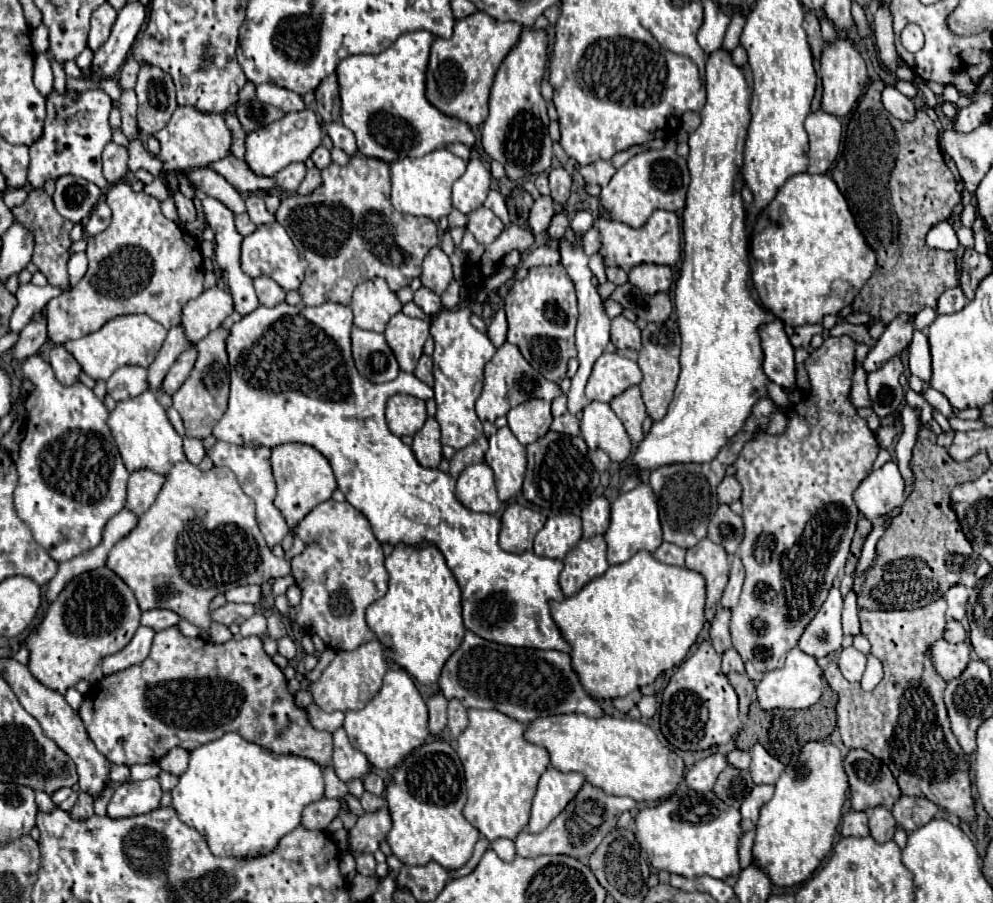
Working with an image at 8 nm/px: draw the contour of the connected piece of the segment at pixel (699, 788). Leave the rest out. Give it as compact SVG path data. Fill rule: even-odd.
M721 753L709 755L703 761L697 761L695 767L685 775L687 785L697 791L697 793L705 793L711 791L715 785L717 775L727 767L727 759Z

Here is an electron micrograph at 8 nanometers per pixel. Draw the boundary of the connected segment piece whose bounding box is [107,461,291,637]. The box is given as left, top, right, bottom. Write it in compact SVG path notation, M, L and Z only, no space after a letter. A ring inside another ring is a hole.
M189 461L175 463L155 499L155 503L139 517L135 529L123 537L109 553L107 567L117 573L135 593L139 607L171 609L183 619L199 627L205 637L209 635L209 601L239 585L259 585L269 577L283 577L291 571L285 559L271 553L257 523L253 501L241 491L235 475L227 467L213 467L201 471Z

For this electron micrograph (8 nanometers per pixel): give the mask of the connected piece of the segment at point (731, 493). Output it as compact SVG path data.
M725 477L723 481L721 481L721 485L717 487L717 499L719 499L719 503L733 503L733 501L737 501L741 497L741 485L737 483L737 479L735 477Z

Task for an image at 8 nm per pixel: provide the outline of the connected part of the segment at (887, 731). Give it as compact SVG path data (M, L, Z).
M943 599L913 611L867 611L859 609L861 633L871 643L871 653L883 663L881 683L865 693L859 683L847 681L837 663L829 663L825 679L839 695L837 727L847 749L861 747L887 763L903 795L927 797L961 821L975 821L971 797L969 757L951 733L943 705L945 681L933 671L925 651L929 643L943 637L947 603Z

